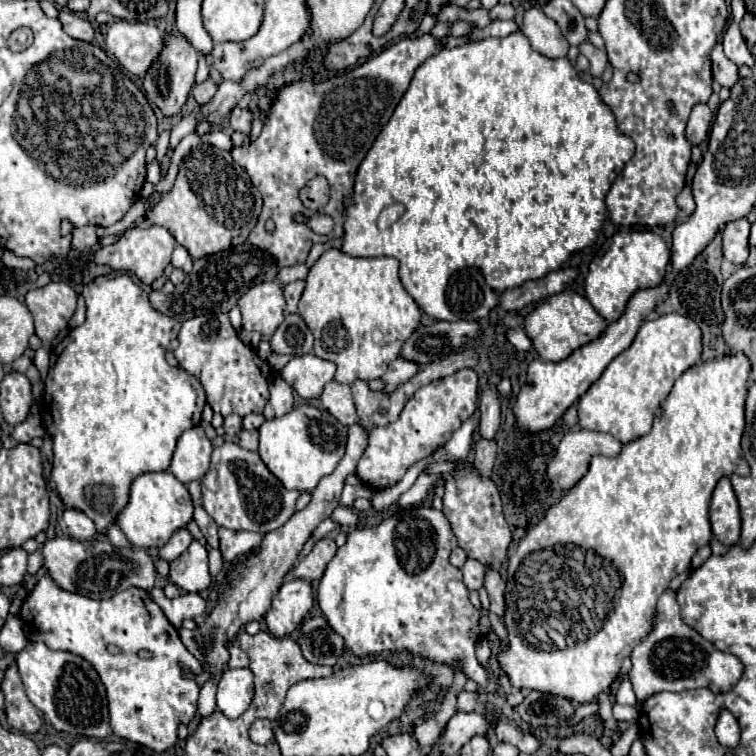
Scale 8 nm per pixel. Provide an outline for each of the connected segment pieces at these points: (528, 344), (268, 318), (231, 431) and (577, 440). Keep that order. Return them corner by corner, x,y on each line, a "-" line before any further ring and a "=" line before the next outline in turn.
518,327
518,329
508,329
506,331
506,339
518,349
518,351
528,351
532,349
532,341
528,339
528,335
=
266,281
254,285
238,301
242,311
242,327
246,331
258,331
264,337
272,337
284,319
284,295
278,281
=
232,413
232,415
228,415
228,417
224,419
224,431
226,431
228,437
238,435
240,429
242,429
242,417
240,417
240,415
234,415
234,413
=
578,429
578,431
568,431
560,445
556,447
556,453
552,457
552,461
546,465
544,471
544,479
550,483
550,491
568,491
572,489
588,471
590,459
592,455
600,453
606,457
614,457
618,455
622,449
622,443
616,441
610,433
600,433
600,431
586,431
586,429

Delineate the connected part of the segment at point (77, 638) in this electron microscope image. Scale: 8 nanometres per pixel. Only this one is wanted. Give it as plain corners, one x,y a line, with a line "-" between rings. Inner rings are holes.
46,573
44,577
40,577
40,581
32,589
32,593
24,599
18,615
22,619
22,627
24,627
28,641
42,641
42,643
48,643
50,649
60,649
60,651
80,655
96,669
96,673
100,675
100,679
106,687
108,709
110,709
110,727
112,727
114,735
140,743
152,751
166,751
178,741
178,725
190,723
190,719
196,713
198,693
200,693
200,687
196,681
182,677
180,663
186,663
186,667
190,667
196,675
202,673
202,665
184,647
184,643
180,641
178,629
166,619
166,615
152,601
148,591
130,587
110,599
94,601
94,599
86,599
84,595
74,595
70,591
62,591
54,583
54,579
50,579
50,575
-
106,645
118,645
122,649
122,653
112,655
112,653
108,653
-
142,649
150,651
152,657
140,659
138,651
142,651

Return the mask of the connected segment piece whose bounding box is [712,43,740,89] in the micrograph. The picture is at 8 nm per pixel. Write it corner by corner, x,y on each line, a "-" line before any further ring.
716,43
712,51
712,75
722,87
728,87
728,89
740,79
738,67
722,51
722,43

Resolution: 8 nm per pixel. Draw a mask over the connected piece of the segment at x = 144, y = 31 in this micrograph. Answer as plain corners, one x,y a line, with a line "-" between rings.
116,21
108,29
106,49
124,69
142,77
154,59
158,59
164,43
162,37
164,33
156,25

